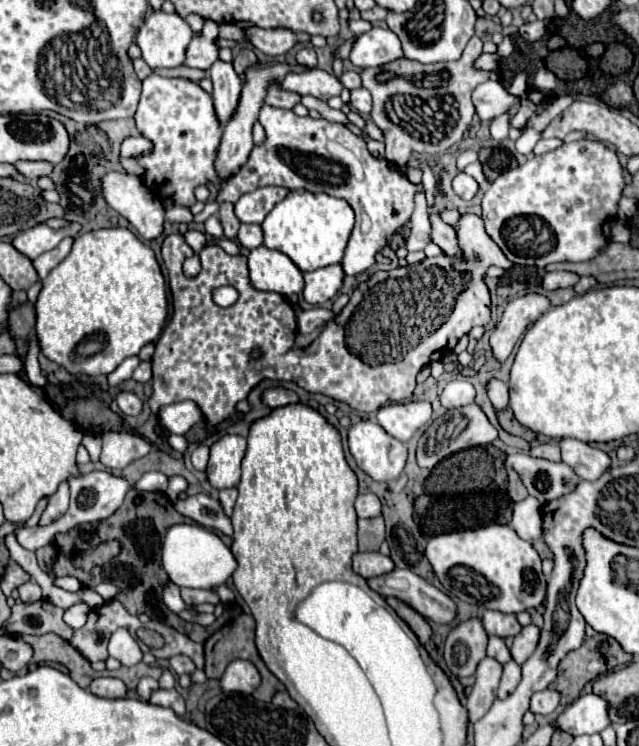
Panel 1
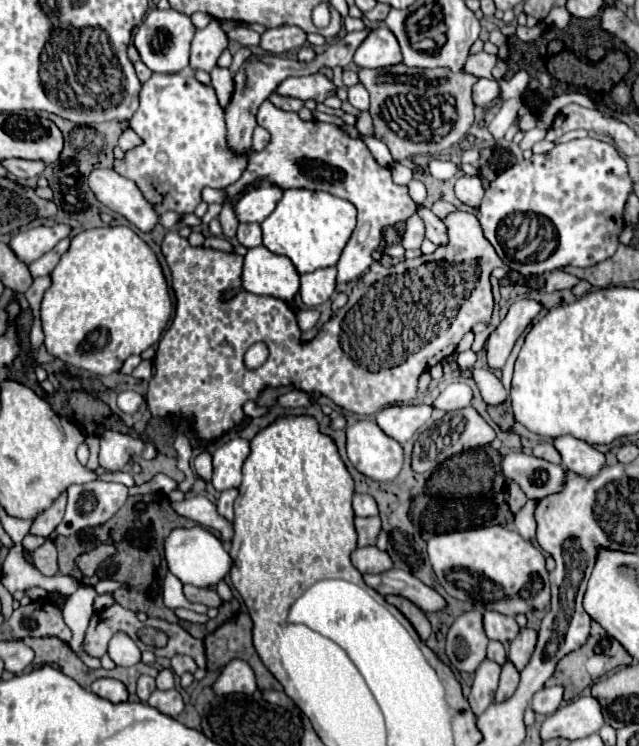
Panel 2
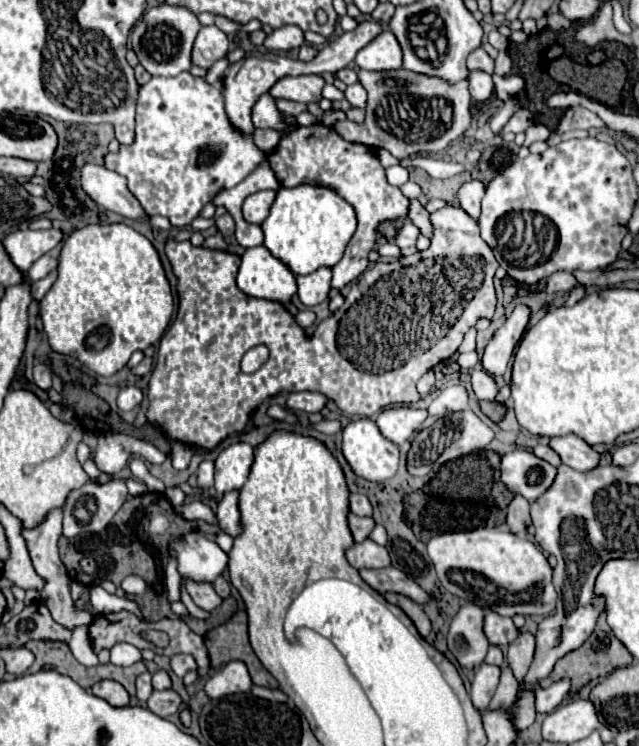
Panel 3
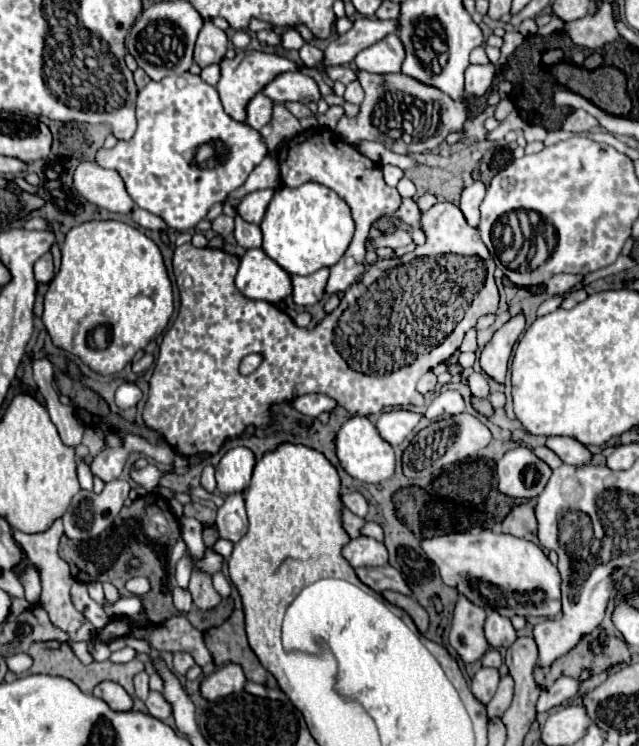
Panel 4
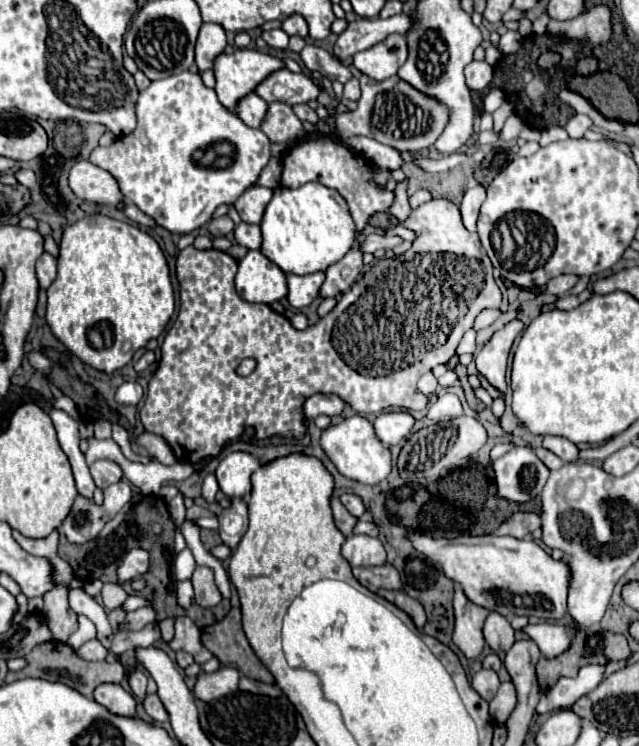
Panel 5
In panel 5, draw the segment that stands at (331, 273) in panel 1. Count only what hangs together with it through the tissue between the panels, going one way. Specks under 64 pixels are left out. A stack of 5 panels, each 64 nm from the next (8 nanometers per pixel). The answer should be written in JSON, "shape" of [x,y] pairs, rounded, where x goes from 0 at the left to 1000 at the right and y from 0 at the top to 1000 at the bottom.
{"shape":[[[491,365],[482,370],[451,367],[451,402],[460,413],[482,410],[501,394],[501,383],[507,378],[507,365]]]}

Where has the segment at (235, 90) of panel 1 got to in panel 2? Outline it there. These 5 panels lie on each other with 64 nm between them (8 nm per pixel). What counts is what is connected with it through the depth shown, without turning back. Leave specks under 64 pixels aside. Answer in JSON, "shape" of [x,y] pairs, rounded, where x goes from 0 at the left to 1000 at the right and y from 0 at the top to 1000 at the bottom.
{"shape":[[[335,88],[329,102],[332,102],[332,118],[338,121],[338,129],[341,129],[341,139],[354,145],[366,126],[366,99],[360,97],[360,91]]]}

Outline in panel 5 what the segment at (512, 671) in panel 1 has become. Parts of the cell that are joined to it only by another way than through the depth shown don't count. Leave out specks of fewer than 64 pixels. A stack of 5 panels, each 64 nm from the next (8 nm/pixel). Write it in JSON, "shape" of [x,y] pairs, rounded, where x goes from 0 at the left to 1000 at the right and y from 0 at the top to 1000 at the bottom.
{"shape":[[[786,914],[779,930],[767,941],[767,960],[770,960],[770,965],[789,971],[789,965],[795,962],[795,957],[801,954],[804,946],[808,946],[808,925],[804,925],[804,917],[801,914]]]}

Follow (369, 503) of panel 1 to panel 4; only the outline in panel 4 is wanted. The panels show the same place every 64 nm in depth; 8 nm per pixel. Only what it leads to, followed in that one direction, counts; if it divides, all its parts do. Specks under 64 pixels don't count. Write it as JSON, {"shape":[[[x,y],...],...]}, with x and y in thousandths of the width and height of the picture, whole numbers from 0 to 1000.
{"shape":[[[551,660],[551,662],[538,662],[535,665],[535,673],[545,684],[551,684],[557,692],[573,692],[576,689],[576,673],[567,662],[560,660]]]}

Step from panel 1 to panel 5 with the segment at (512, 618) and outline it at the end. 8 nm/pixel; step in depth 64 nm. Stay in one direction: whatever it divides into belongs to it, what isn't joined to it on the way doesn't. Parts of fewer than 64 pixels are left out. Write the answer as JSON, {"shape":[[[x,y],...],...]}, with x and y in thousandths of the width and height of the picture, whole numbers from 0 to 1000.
{"shape":[[[767,820],[761,834],[757,834],[757,855],[761,855],[761,863],[773,871],[773,874],[792,874],[804,858],[801,858],[804,847],[801,847],[801,839],[798,834],[782,826],[779,820]]]}

